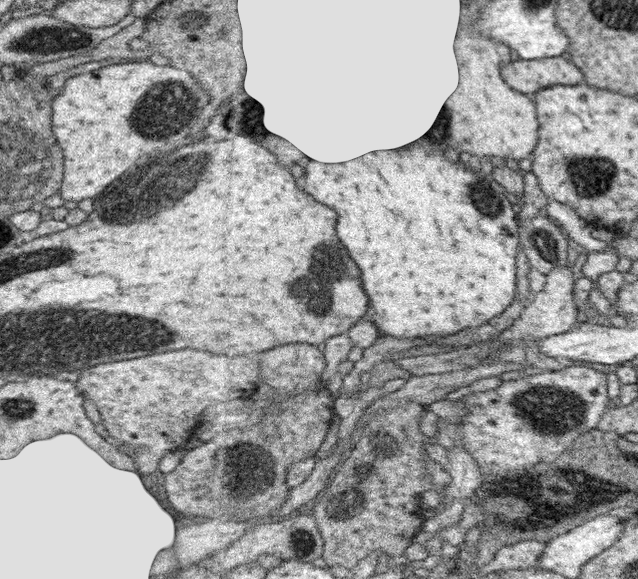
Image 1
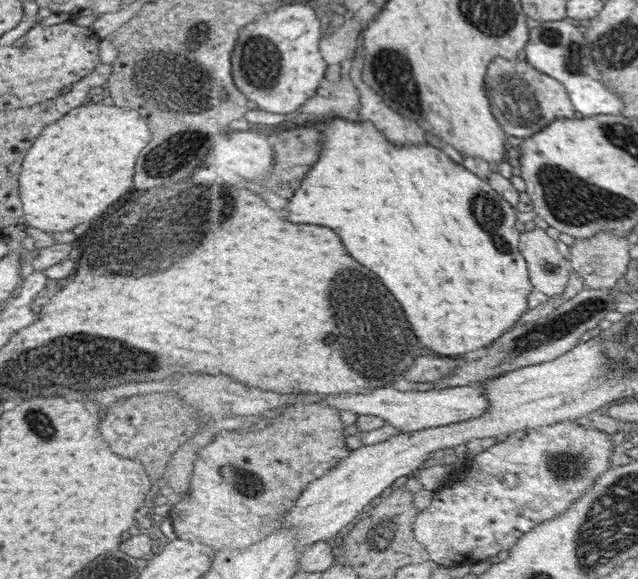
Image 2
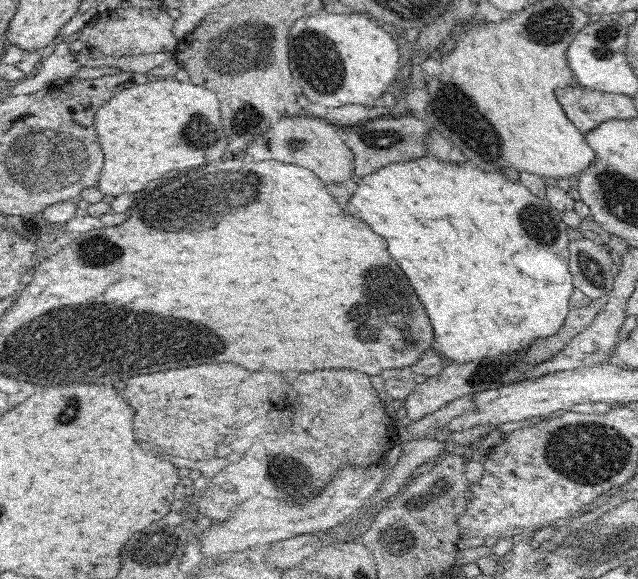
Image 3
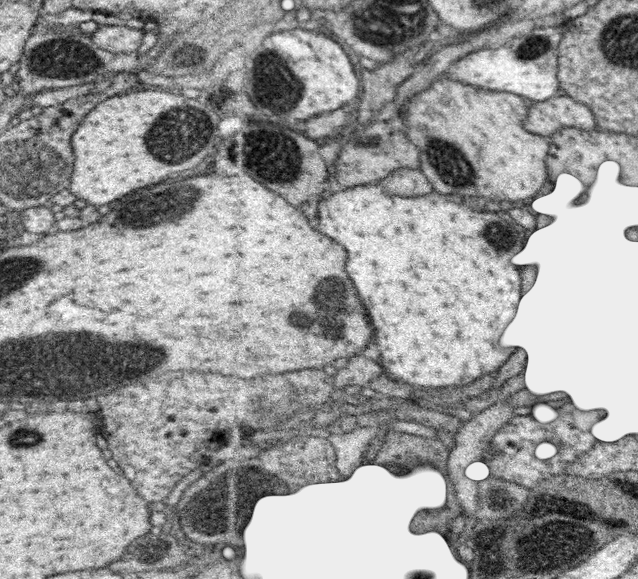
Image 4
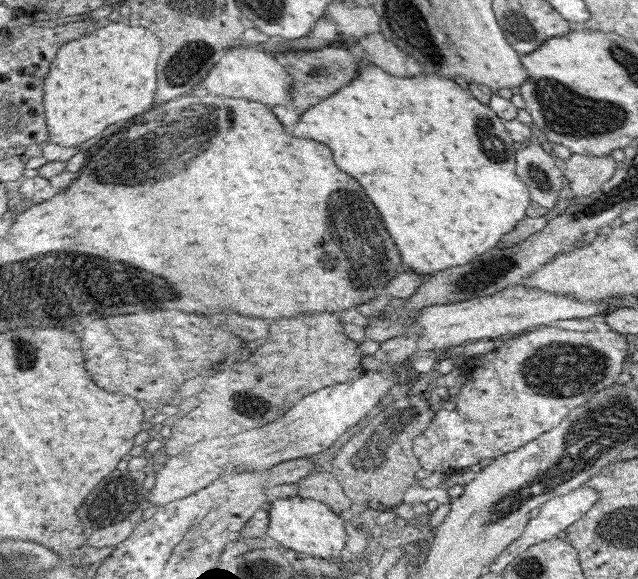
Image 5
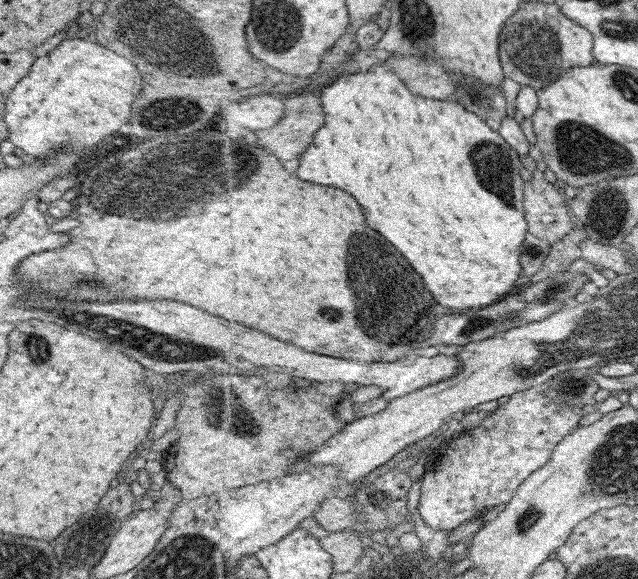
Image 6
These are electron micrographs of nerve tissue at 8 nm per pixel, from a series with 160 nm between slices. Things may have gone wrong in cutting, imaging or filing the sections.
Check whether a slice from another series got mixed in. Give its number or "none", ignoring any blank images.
none

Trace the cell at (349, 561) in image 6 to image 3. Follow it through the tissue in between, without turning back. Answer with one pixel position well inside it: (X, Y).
(355, 564)

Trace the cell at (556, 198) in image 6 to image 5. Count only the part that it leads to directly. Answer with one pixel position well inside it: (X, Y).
(538, 169)

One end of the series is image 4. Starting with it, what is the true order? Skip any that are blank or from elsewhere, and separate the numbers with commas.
4, 1, 3, 5, 2, 6

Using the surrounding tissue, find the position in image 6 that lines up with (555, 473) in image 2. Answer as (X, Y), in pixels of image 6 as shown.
(543, 425)

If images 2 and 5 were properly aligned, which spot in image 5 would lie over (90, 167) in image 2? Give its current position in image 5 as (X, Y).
(105, 81)

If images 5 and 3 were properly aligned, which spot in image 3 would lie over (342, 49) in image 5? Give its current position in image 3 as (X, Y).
(394, 121)

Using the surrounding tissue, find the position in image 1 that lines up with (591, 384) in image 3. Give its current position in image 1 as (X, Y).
(554, 348)

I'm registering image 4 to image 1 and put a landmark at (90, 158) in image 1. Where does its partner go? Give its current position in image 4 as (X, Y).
(102, 167)

